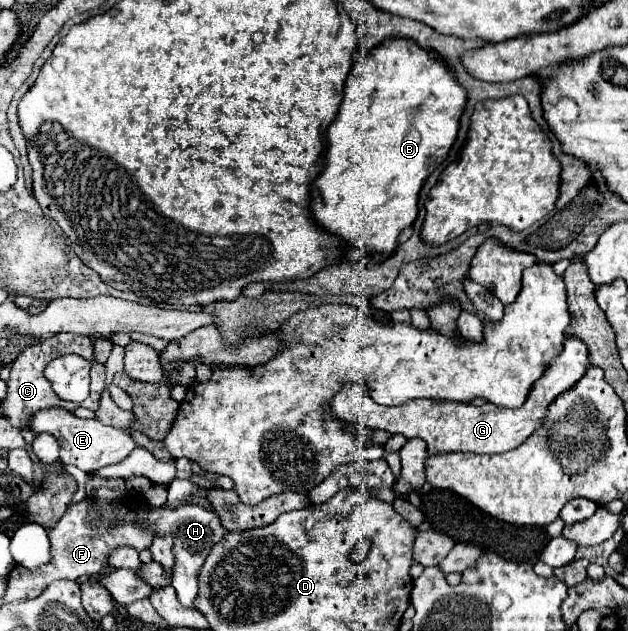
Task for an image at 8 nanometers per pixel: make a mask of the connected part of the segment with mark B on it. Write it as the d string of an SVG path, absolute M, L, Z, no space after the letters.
M405 38L387 40L381 46L377 46L375 50L371 50L369 56L362 57L356 62L357 64L351 68L351 72L345 80L345 94L343 94L343 102L339 106L339 114L331 122L331 126L327 128L327 144L329 146L325 150L325 168L313 182L321 196L313 196L311 214L315 214L315 220L319 220L319 226L323 226L323 230L339 236L347 244L359 246L365 254L393 254L395 248L397 248L399 234L405 228L409 228L413 224L413 220L417 218L417 198L419 198L419 190L421 190L425 178L447 158L447 154L449 154L449 150L455 142L455 136L457 136L457 130L459 130L459 118L461 118L463 106L467 102L467 94L457 84L457 80L453 78L453 74L447 70L447 66L441 60L433 58L427 50L419 48L415 42L405 40Z

